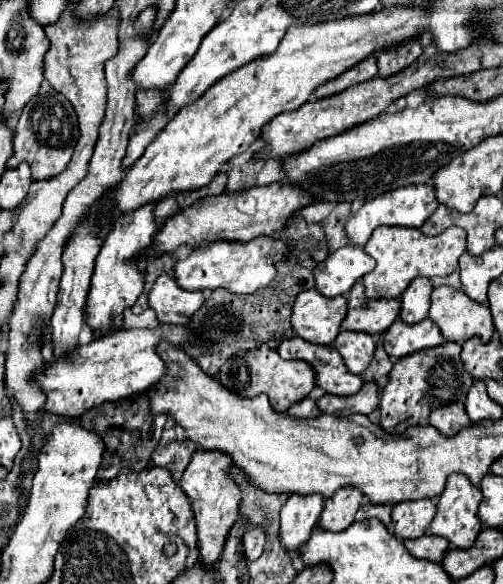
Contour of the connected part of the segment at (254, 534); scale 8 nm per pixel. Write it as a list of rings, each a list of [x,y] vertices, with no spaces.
[[[253,527],[249,531],[245,531],[243,535],[243,549],[245,549],[245,557],[249,561],[255,561],[261,553],[263,553],[263,545],[265,545],[265,529],[263,527]]]

